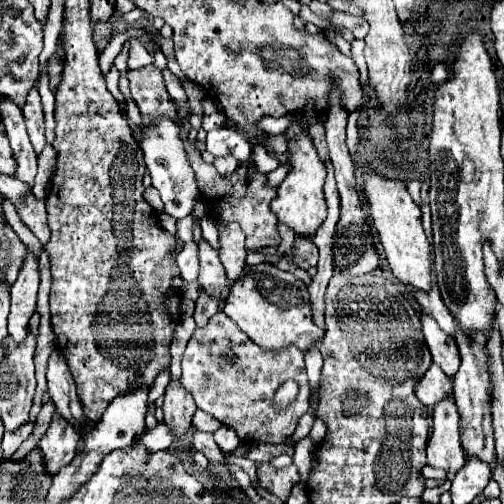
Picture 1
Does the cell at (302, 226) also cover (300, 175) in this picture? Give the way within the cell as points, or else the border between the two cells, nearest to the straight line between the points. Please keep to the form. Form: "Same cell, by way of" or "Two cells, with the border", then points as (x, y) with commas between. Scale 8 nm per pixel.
Same cell, by way of (301, 226)

